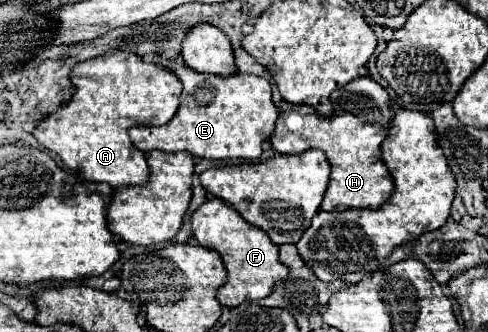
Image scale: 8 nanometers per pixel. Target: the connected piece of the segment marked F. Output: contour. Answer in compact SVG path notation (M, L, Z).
M208 199L194 211L192 231L198 243L218 251L226 265L228 279L218 291L218 301L224 307L236 307L244 301L264 299L280 281L288 277L288 267L280 263L280 249L270 241L268 233L242 221L242 217L238 217L238 213L234 213L234 209L230 209L230 205L226 205L222 199Z

